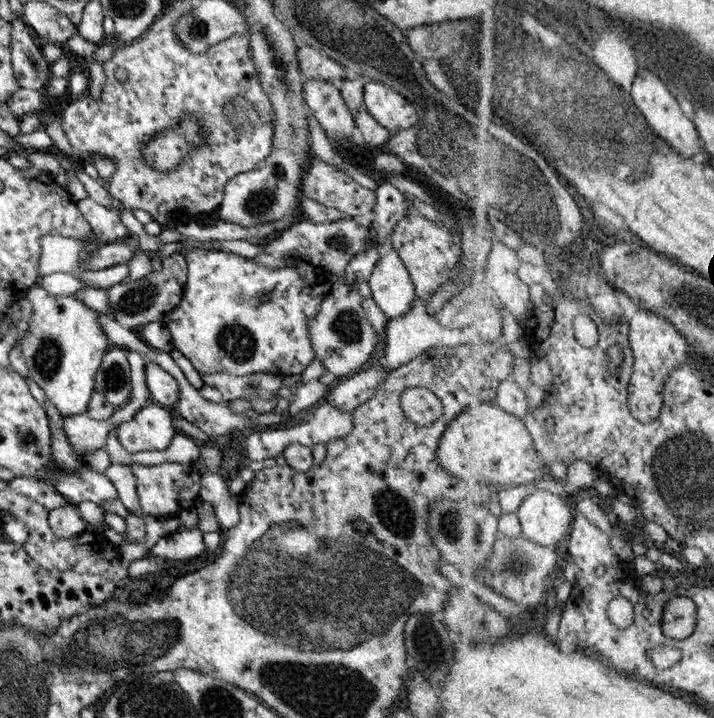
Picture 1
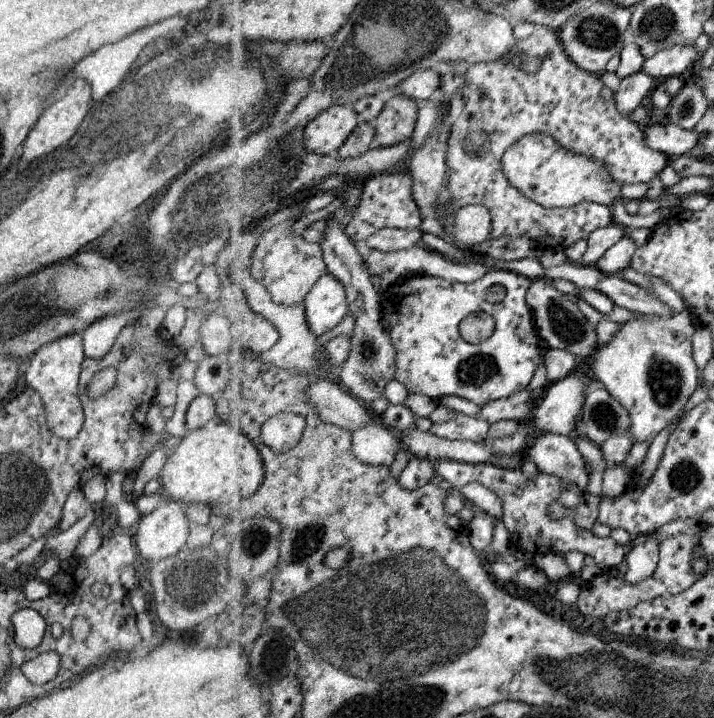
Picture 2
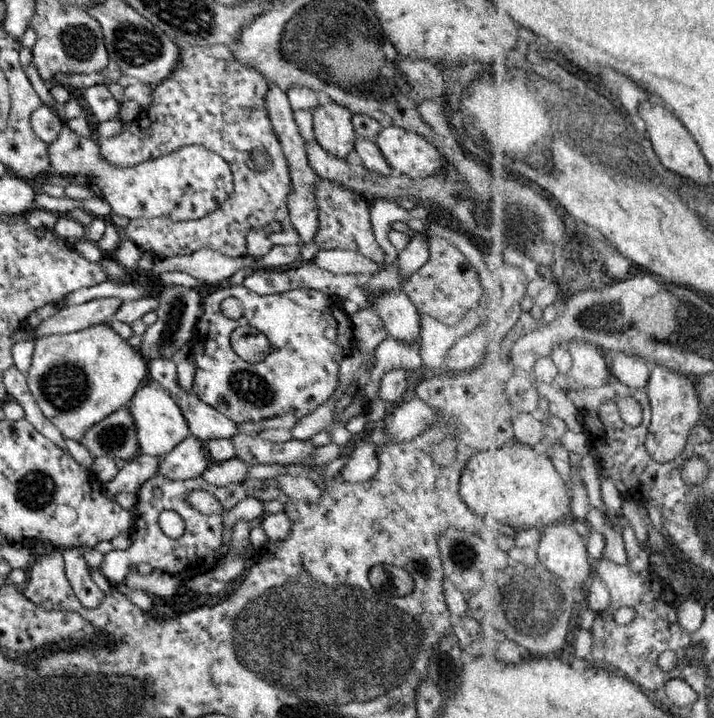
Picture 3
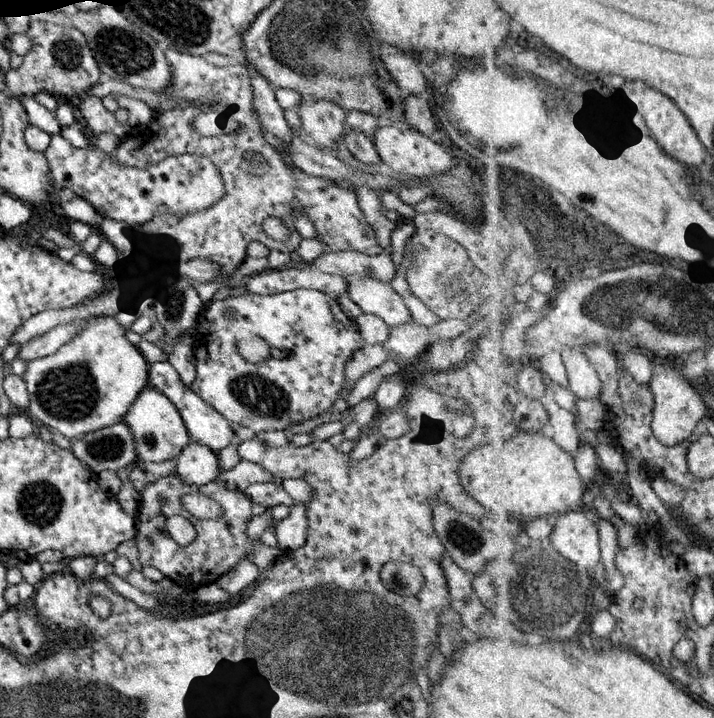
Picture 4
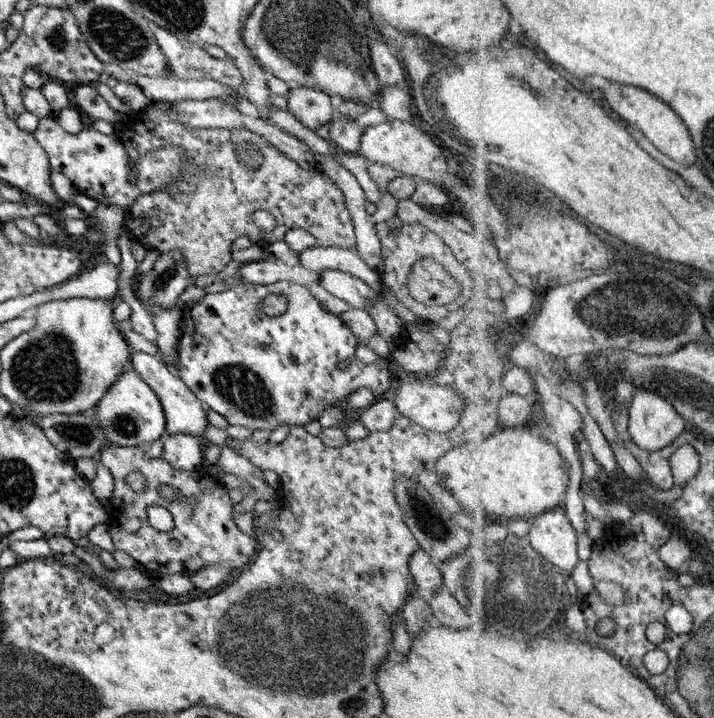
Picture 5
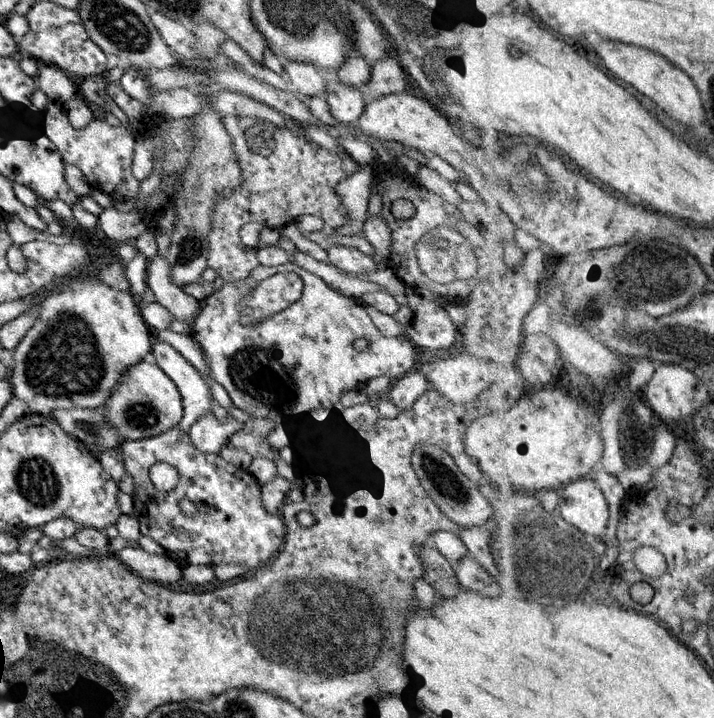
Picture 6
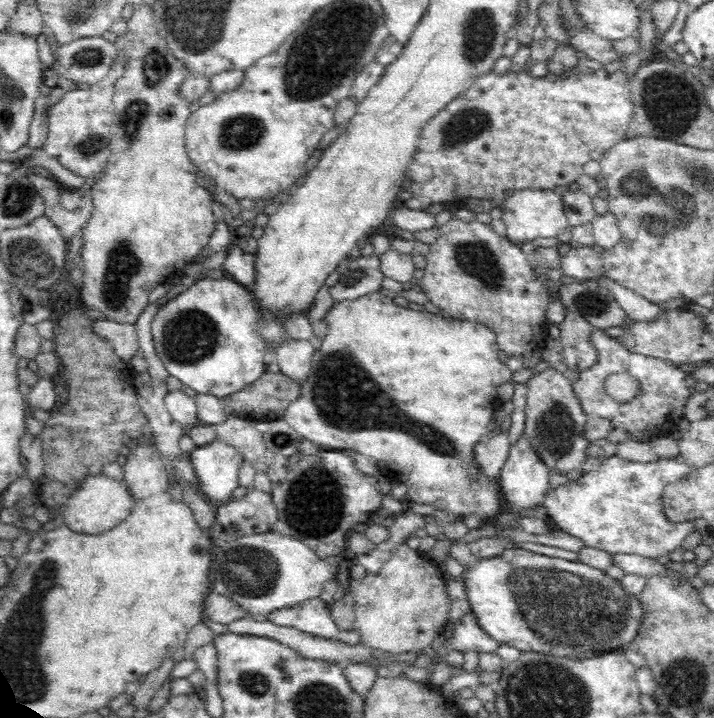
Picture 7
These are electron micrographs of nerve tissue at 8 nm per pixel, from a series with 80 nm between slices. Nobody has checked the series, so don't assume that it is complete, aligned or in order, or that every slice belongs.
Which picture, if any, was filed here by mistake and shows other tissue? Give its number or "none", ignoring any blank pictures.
7

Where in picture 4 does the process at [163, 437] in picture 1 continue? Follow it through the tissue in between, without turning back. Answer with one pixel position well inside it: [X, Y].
[197, 464]

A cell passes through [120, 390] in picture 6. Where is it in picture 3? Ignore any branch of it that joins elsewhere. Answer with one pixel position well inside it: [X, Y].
[159, 426]

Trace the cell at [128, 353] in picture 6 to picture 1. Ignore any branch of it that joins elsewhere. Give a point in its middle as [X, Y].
[62, 344]

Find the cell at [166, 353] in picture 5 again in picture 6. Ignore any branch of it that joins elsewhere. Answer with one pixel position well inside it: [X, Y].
[158, 272]

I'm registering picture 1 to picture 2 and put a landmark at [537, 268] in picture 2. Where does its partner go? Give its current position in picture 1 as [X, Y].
[178, 234]

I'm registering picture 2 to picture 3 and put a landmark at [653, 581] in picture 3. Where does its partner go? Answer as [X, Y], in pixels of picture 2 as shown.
[73, 553]

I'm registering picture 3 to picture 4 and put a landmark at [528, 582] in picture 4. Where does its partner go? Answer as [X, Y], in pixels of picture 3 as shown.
[514, 588]

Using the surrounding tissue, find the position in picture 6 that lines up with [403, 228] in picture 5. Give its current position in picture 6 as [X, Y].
[415, 207]

